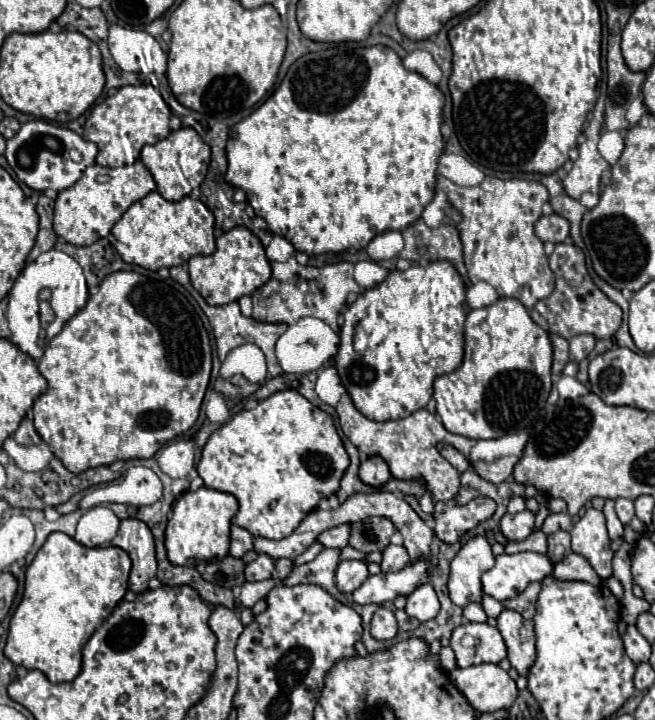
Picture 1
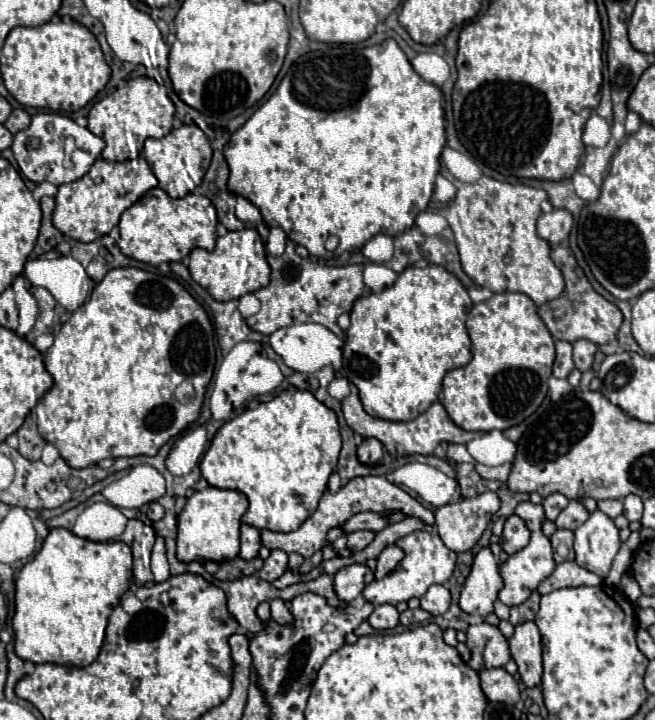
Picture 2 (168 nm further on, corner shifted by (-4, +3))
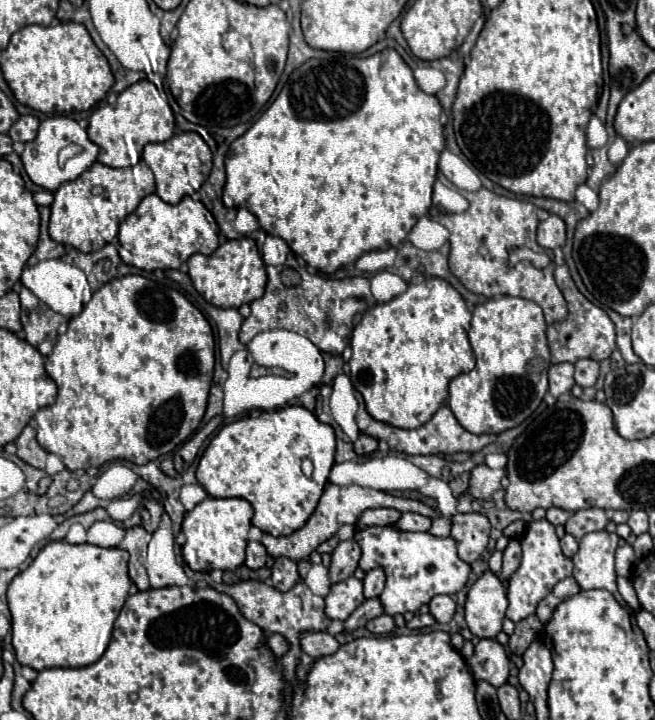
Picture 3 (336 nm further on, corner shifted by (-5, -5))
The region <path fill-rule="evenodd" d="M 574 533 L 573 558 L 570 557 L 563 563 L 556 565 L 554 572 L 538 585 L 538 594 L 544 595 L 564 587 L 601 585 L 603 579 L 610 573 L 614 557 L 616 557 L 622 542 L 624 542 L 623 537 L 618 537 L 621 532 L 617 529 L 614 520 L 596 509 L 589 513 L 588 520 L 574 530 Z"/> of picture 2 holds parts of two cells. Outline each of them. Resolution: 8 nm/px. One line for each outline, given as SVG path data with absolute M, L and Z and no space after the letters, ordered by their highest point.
M596 509L574 533L573 559L603 580L610 573L614 557L624 542L623 537L618 537L621 532L614 520Z
M570 557L554 568L554 572L538 585L538 594L544 595L564 587L596 586L603 584L602 577L581 567Z

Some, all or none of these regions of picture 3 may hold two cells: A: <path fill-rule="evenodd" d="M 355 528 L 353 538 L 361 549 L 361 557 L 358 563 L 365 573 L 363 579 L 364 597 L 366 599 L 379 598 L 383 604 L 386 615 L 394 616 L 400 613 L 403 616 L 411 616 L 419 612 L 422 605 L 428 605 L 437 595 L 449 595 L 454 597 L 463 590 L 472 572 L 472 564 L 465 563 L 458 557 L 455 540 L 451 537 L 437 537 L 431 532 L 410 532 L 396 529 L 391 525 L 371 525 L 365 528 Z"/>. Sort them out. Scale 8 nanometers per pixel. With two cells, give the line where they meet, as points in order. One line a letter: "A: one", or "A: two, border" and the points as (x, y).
A: two, border (366, 573), (376, 566), (382, 569), (385, 580), (379, 597)

